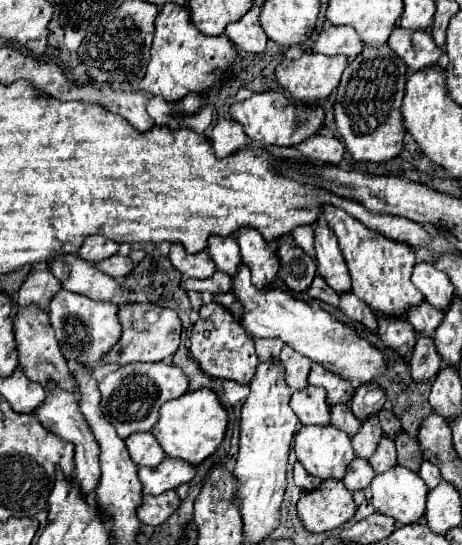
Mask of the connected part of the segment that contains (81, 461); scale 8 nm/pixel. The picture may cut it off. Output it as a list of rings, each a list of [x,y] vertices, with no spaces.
[[[45,389],[45,393],[47,393],[47,401],[45,401],[45,407],[41,407],[41,411],[37,411],[37,419],[43,423],[45,429],[49,429],[51,433],[55,433],[75,445],[75,481],[81,489],[81,495],[89,497],[95,491],[95,487],[99,485],[99,477],[101,477],[99,443],[95,439],[95,435],[91,433],[91,427],[87,425],[85,417],[81,415],[75,395],[61,391],[61,389]]]

